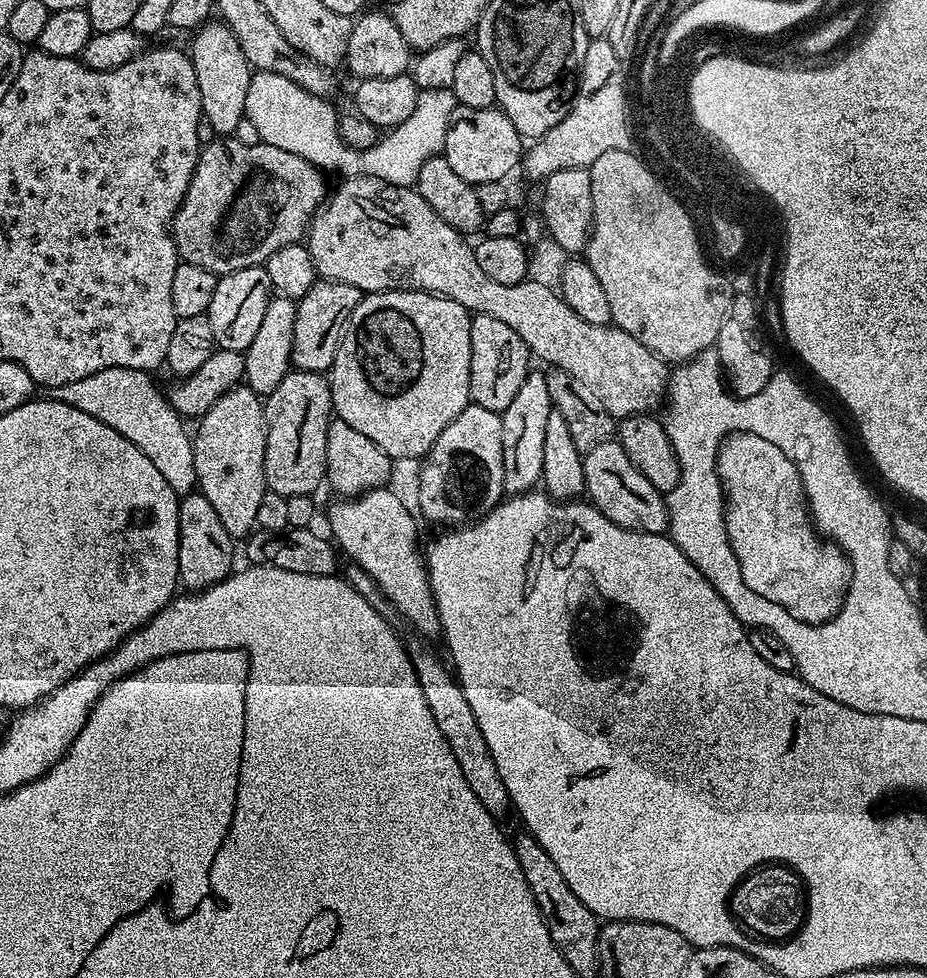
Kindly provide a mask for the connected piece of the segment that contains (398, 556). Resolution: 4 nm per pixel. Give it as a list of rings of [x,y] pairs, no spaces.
[[[385,486],[363,492],[360,496],[333,499],[333,504],[328,508],[327,531],[337,549],[345,557],[348,555],[353,565],[366,570],[366,574],[374,578],[384,597],[392,603],[395,615],[400,615],[416,631],[413,633],[424,638],[439,637],[440,619],[434,594],[430,590],[426,556],[422,544],[421,548],[419,544],[417,517],[414,512],[412,517],[403,498],[390,489]]]

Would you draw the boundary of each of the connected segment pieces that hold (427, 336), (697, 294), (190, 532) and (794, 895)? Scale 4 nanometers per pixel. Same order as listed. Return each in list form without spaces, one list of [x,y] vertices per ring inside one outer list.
[[[369,292],[348,320],[338,354],[327,373],[332,385],[333,413],[354,430],[382,446],[393,461],[416,460],[428,455],[438,434],[462,413],[471,401],[470,326],[473,313],[458,302],[435,292]]]
[[[610,150],[588,169],[594,194],[594,214],[586,262],[606,289],[615,327],[638,338],[642,346],[648,347],[664,361],[692,360],[721,339],[728,314],[732,311],[733,292],[729,281],[704,261],[692,216],[683,208],[685,205],[672,196],[651,167],[645,161],[643,164],[634,153],[632,150]]]
[[[193,490],[180,497],[178,534],[178,574],[180,584],[188,587],[185,589],[189,593],[202,592],[232,575],[232,555],[238,552],[238,548],[232,545],[235,544],[234,537],[226,530],[226,526],[222,526],[214,506],[210,506],[209,500],[199,490]]]
[[[763,865],[740,880],[732,889],[730,911],[733,920],[749,937],[765,942],[783,942],[796,935],[808,910],[803,880],[787,866]]]

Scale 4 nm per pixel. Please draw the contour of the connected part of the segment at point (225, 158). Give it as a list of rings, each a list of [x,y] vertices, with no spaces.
[[[215,138],[209,144],[201,147],[200,157],[196,163],[190,186],[186,190],[180,208],[176,211],[176,217],[172,219],[172,237],[176,243],[177,257],[183,263],[203,266],[206,270],[217,274],[263,265],[264,261],[270,258],[270,254],[274,254],[274,250],[282,250],[282,246],[299,244],[305,239],[312,217],[320,211],[330,192],[330,184],[328,188],[328,184],[324,179],[326,179],[326,176],[321,169],[315,168],[310,162],[306,162],[306,158],[298,158],[298,154],[290,154],[290,150],[278,150],[278,146],[270,146],[263,142],[254,146],[246,146],[242,142],[235,140],[235,138]]]

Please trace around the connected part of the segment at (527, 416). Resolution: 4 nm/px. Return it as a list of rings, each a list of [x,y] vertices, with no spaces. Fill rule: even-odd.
[[[529,371],[518,395],[501,415],[502,458],[504,459],[504,490],[508,496],[533,491],[542,480],[542,450],[546,435],[546,418],[553,412],[550,390],[546,390],[544,372]]]

